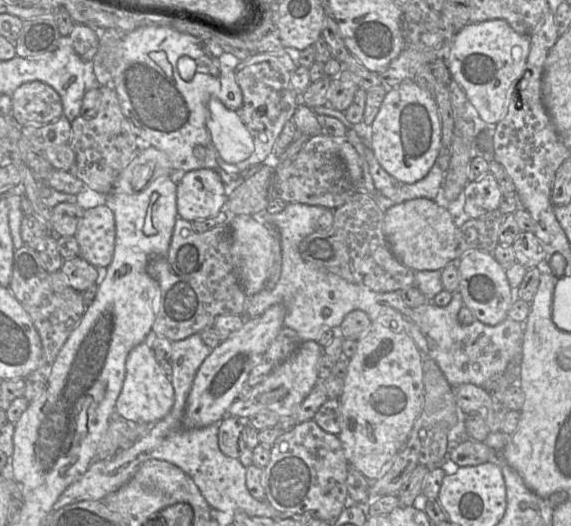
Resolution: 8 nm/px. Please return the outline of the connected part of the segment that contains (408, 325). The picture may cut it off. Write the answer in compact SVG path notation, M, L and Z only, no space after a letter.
M289 203L278 213L265 210L262 218L276 229L281 243L281 273L273 289L262 288L256 295L247 296L244 318L260 316L271 306L283 304L286 307L284 325L293 329L301 342L318 342L328 330L334 331L334 335L338 333L338 327L349 312L361 310L369 316L371 322L378 322L411 337L417 347L436 362L452 387L466 383L482 387L490 377L506 370L520 351L522 323L507 317L495 326L486 325L477 319L462 325L458 322L458 313L463 305L459 291L452 293L449 304L444 307L430 301L411 308L404 303L399 291L376 292L305 262L300 256L299 244L304 237L315 231L316 222L327 209L323 206Z

